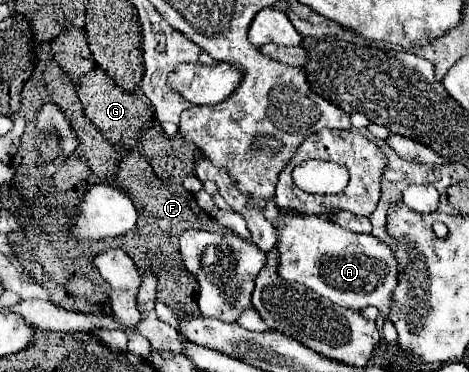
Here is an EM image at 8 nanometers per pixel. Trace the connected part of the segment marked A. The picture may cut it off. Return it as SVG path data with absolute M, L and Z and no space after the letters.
M279 216L283 222L281 228L277 228L279 242L279 276L289 282L299 282L317 292L323 298L329 298L331 302L349 308L355 304L355 310L361 310L361 306L375 306L379 310L379 316L383 322L391 322L391 298L395 292L395 282L399 278L399 268L395 262L393 250L375 238L373 234L355 234L349 230L339 228L331 220L323 220L319 216Z

